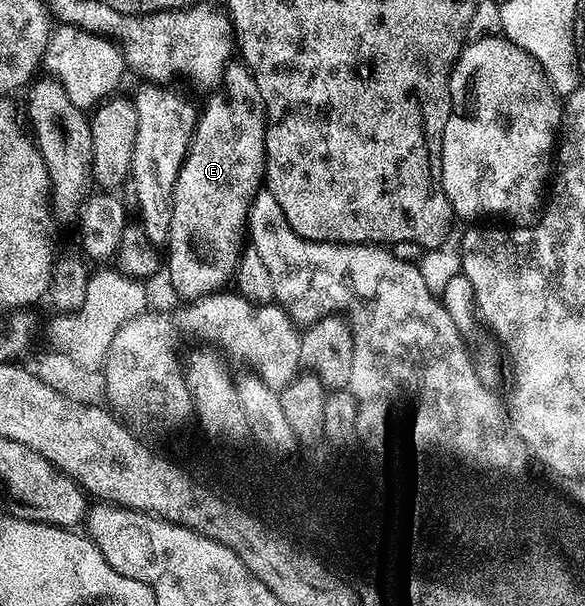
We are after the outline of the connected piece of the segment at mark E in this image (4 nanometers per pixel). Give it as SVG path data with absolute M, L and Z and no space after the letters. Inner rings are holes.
M228 65L222 85L211 96L203 110L201 106L191 147L171 197L165 272L167 268L167 278L176 296L187 298L183 300L218 294L234 279L245 254L247 213L265 182L263 141L267 123L257 80L246 66Z

